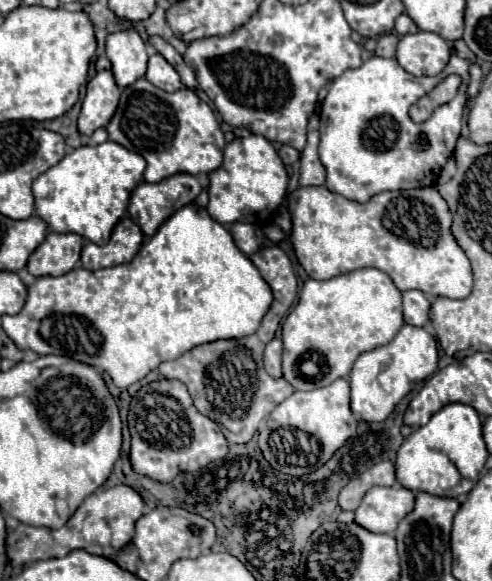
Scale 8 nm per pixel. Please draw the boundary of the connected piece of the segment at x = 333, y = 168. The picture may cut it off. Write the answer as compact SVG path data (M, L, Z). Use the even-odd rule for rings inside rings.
M456 54L450 56L448 66L442 70L438 76L422 76L414 78L406 70L402 70L396 62L396 58L378 58L372 56L368 58L360 68L346 70L340 74L328 90L326 100L322 102L320 110L320 162L326 168L326 188L330 192L336 192L348 200L354 202L368 202L372 196L386 192L386 190L408 190L408 188L422 188L426 184L426 174L432 178L438 178L442 166L450 158L452 150L456 148L456 140L460 138L460 128L462 128L462 114L466 106L466 88L470 84L470 74L468 74L468 60L458 58ZM458 74L462 76L462 86L456 94L454 100L442 106L442 110L434 110L432 118L426 120L424 124L416 124L408 116L408 108L418 102L422 96L426 96L436 84L440 84L446 76Z

